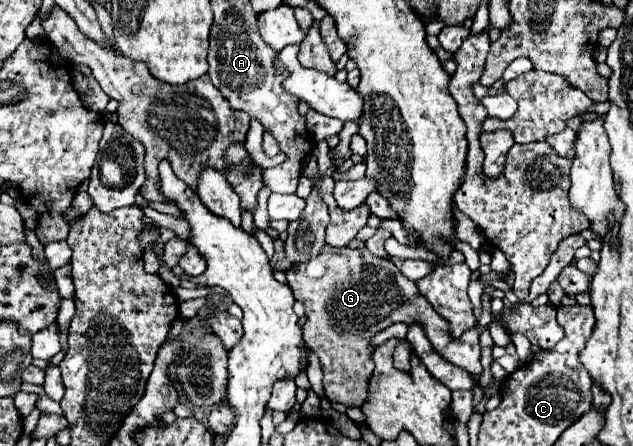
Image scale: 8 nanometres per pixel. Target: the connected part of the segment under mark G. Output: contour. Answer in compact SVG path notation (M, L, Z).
M325 244L319 256L295 264L285 272L293 296L305 304L307 322L303 326L303 338L321 360L327 398L345 406L363 406L369 376L375 368L371 358L375 346L371 346L371 338L395 322L411 324L415 318L423 322L433 348L447 362L469 372L475 386L479 386L483 372L479 362L479 336L483 328L471 328L459 342L451 342L451 338L447 338L447 322L427 306L427 300L419 294L415 282L405 278L399 270L395 270L395 282L365 282L363 274L369 268L367 256L367 250L353 250L347 246L331 248Z

